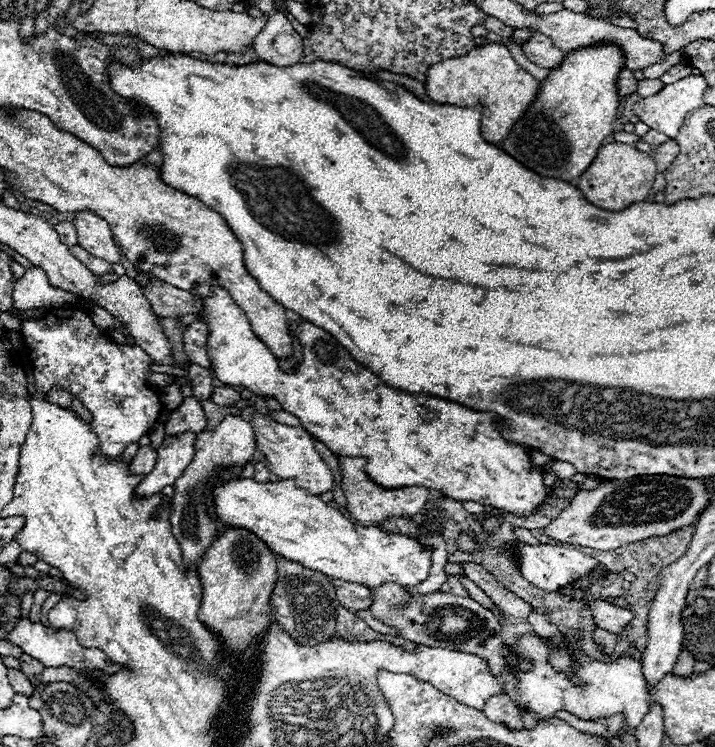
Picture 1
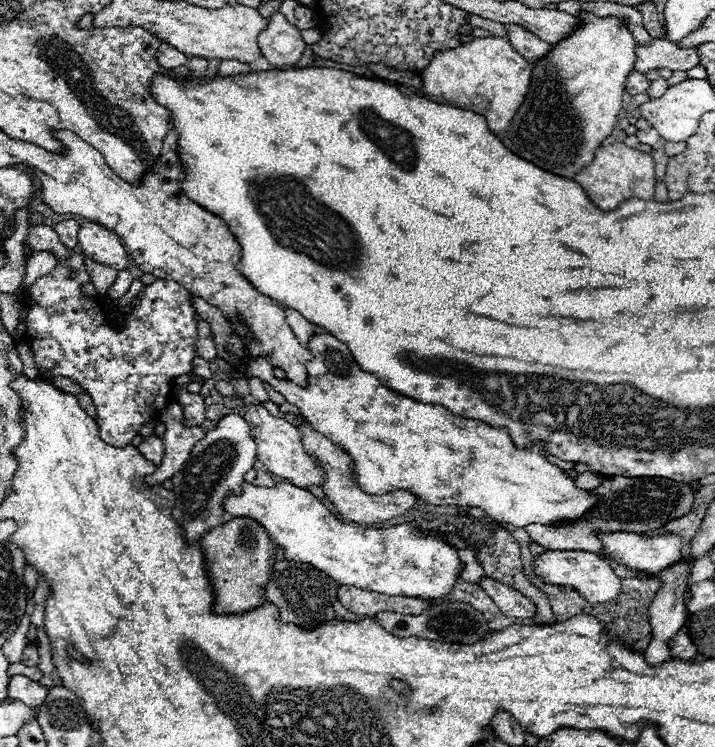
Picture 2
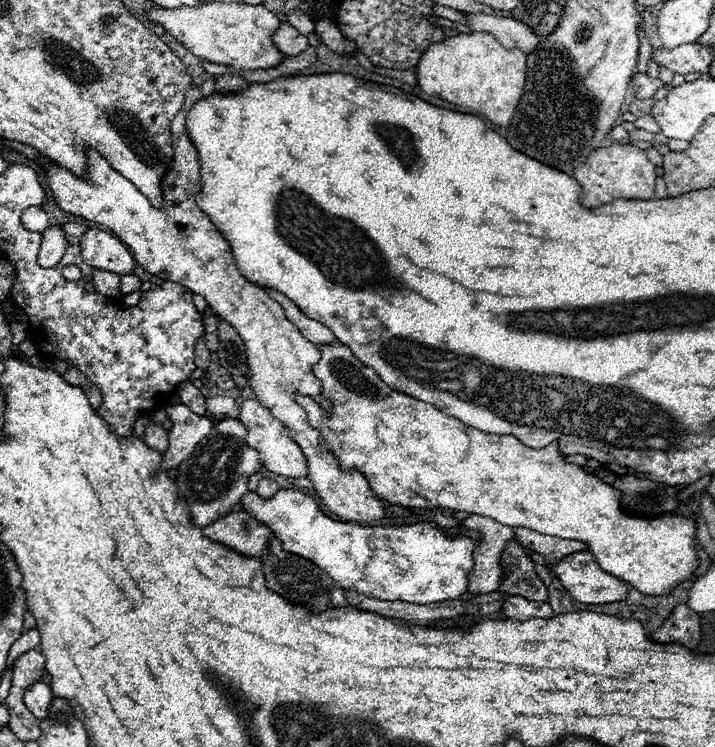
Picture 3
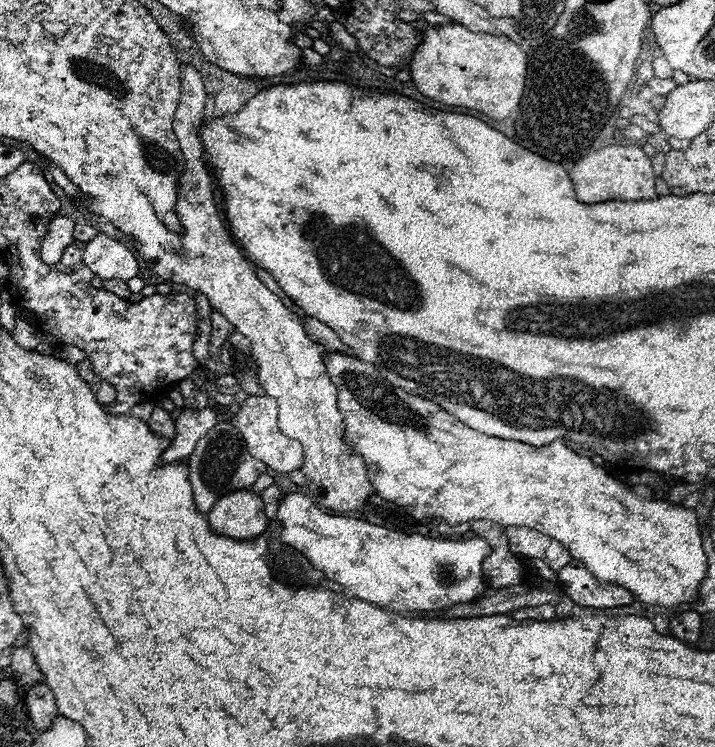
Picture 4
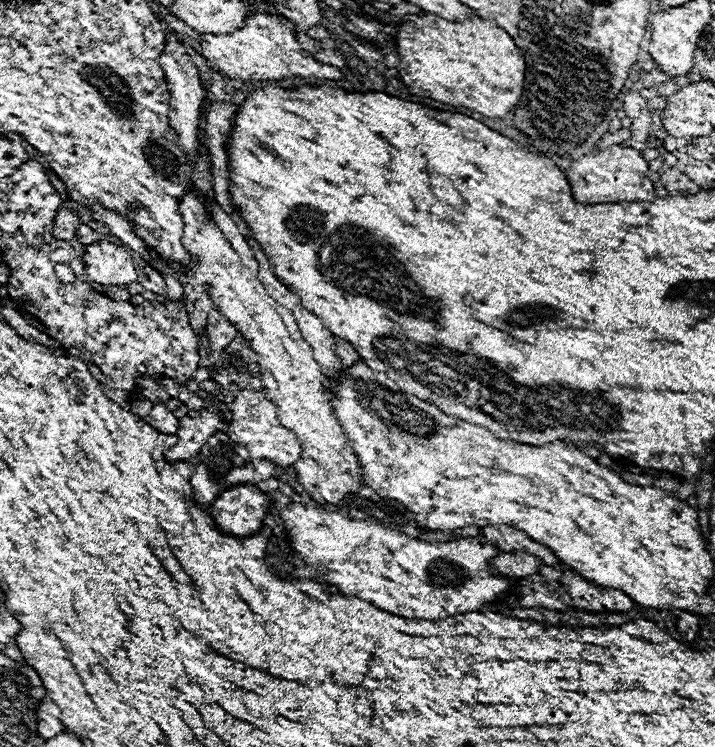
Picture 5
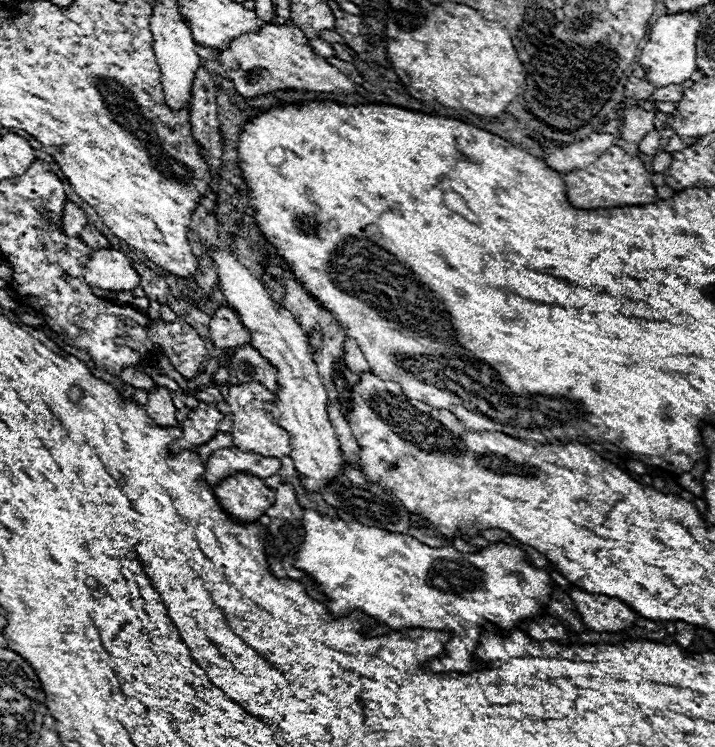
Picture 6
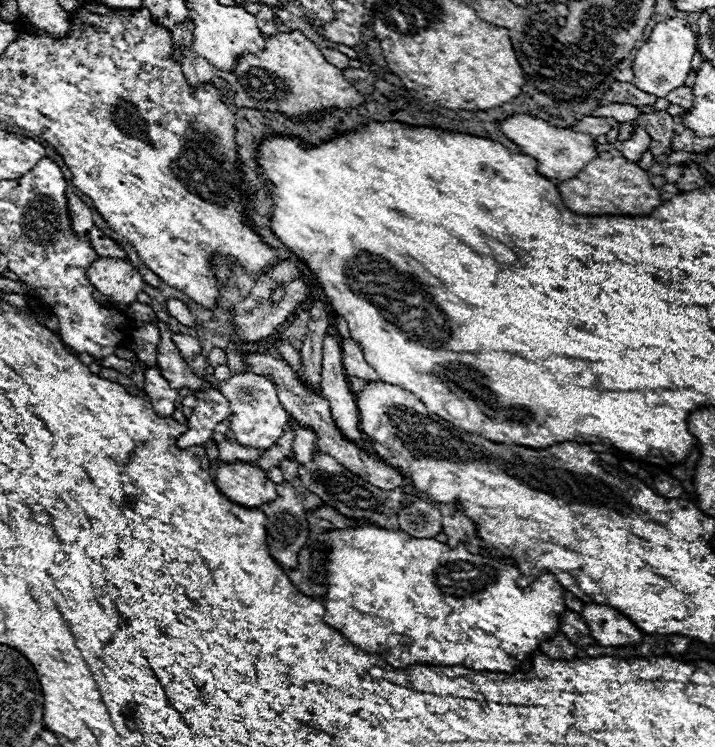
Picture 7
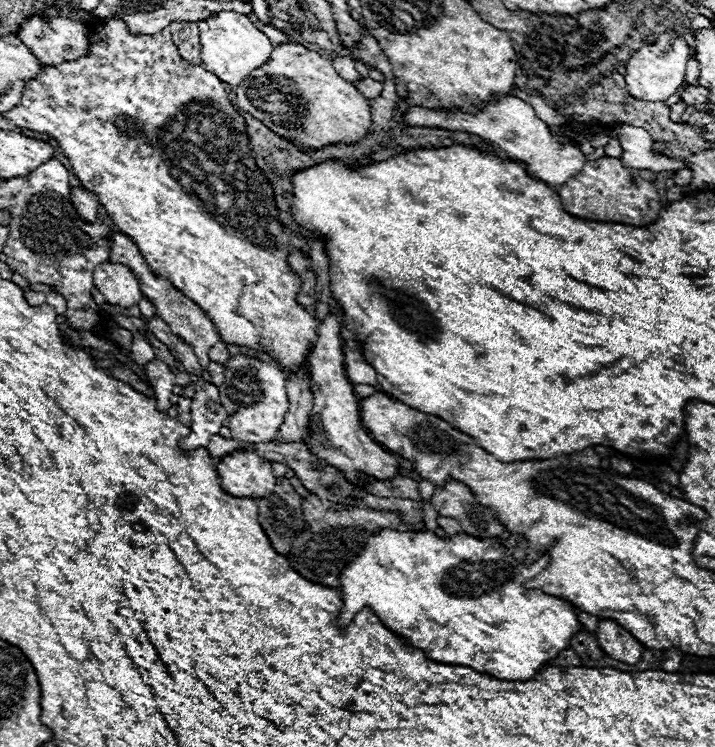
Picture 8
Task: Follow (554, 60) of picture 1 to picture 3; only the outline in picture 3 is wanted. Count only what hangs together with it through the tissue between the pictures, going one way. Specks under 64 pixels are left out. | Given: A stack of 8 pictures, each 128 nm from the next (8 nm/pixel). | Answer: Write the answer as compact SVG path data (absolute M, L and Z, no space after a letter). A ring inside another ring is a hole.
M466 14L470 30L480 30L480 32L490 32L504 44L504 48L520 48L522 52L532 52L538 44L540 38L534 36L526 24L514 20L514 18L500 18L492 14Z

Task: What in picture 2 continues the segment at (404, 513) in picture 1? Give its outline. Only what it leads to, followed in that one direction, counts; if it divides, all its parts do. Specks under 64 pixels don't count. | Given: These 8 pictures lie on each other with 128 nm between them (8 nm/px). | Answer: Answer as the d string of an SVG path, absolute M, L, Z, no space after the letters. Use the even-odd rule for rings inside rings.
M280 404L280 412L288 412L300 418L300 440L306 448L306 452L316 460L316 464L320 464L320 468L324 468L324 484L322 490L326 494L326 498L336 506L338 514L346 520L358 522L358 524L378 524L378 522L386 522L390 518L396 518L400 514L404 514L406 510L410 510L416 504L416 496L412 496L406 490L398 490L398 492L390 492L390 494L382 494L382 496L370 496L366 492L362 492L352 476L352 460L348 454L344 454L338 446L334 446L326 436L322 436L320 432L316 432L312 426L308 426L306 418L300 416L300 410L294 404Z

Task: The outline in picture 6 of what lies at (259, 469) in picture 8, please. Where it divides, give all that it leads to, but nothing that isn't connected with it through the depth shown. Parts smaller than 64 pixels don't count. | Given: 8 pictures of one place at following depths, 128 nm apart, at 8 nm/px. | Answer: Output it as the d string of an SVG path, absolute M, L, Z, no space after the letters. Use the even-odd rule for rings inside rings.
M250 472L224 478L218 482L218 486L214 486L214 496L218 498L220 506L224 506L224 510L238 522L258 520L276 500L274 490L268 488L262 478L256 478Z

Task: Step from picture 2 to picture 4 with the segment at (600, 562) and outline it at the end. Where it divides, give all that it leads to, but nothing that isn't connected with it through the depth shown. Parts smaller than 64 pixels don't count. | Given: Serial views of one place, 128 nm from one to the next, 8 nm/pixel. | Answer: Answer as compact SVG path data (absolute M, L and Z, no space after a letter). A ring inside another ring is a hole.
M570 560L570 564L558 572L558 582L580 606L614 608L632 602L632 594L626 588L610 582L598 582L578 560Z

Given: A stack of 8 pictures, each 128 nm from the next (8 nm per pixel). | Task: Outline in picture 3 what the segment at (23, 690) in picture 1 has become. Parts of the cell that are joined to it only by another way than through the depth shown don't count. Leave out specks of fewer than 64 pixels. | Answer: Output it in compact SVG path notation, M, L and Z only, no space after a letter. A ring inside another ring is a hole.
M36 682L32 686L26 688L24 692L24 704L26 708L38 718L38 720L44 720L48 716L48 708L52 704L52 692L50 692L50 686L44 684L44 682Z

